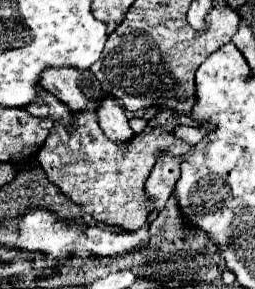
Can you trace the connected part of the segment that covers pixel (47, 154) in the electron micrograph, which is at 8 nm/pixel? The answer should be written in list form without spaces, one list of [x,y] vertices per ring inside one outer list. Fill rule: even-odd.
[[[81,109],[81,113],[73,113],[73,125],[69,125],[69,129],[57,123],[53,125],[37,161],[47,179],[71,201],[83,207],[95,221],[135,231],[149,223],[151,201],[145,195],[143,183],[155,165],[155,157],[161,151],[187,151],[189,147],[187,141],[177,139],[161,125],[153,127],[149,133],[139,133],[129,141],[115,145],[115,141],[109,141],[101,131],[95,109]]]

